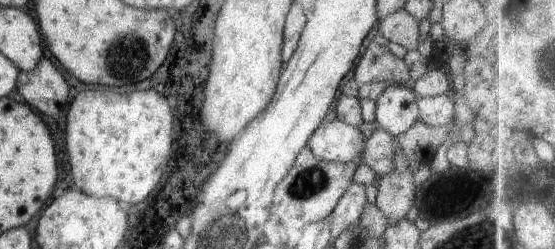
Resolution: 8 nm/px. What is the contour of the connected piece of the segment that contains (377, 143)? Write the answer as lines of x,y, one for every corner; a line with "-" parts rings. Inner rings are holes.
379,126
365,142
362,162
369,166
375,174
380,177
385,176
395,166
393,158
395,158
396,147
395,136

